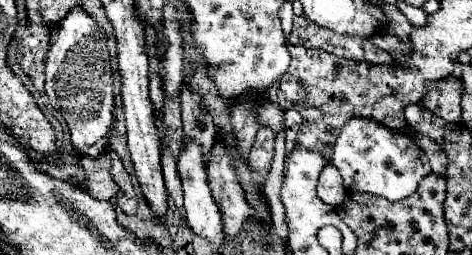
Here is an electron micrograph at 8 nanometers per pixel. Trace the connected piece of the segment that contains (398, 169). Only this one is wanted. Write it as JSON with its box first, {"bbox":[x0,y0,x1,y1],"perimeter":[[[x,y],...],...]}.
{"bbox":[330,117,430,201],"perimeter":[[[352,117],[334,143],[330,163],[340,171],[346,189],[372,193],[386,197],[388,201],[400,201],[416,191],[416,185],[430,173],[428,157],[406,135],[398,135],[374,119]]]}

